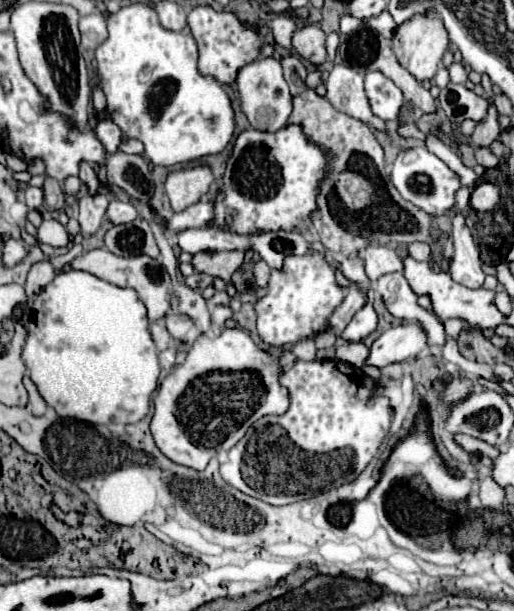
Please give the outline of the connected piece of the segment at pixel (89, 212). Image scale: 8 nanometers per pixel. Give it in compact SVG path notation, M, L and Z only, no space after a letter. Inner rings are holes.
M103 193L97 195L85 195L79 199L79 223L81 223L81 233L83 235L91 235L99 229L101 219L107 213L107 205L109 205L109 197Z

